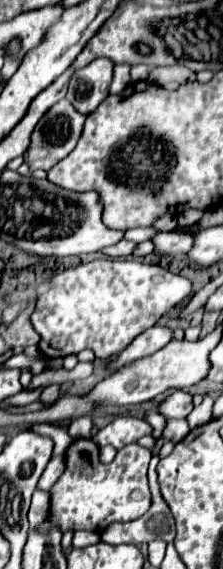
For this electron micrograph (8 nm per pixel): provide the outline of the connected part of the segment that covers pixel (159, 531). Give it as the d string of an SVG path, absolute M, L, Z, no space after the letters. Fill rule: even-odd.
M159 439L156 447L152 451L152 461L150 461L150 469L148 469L148 483L150 483L150 491L152 491L152 507L146 515L142 515L142 519L130 521L130 523L112 523L110 527L106 527L100 537L106 543L149 543L161 539L166 543L174 541L176 536L175 521L170 507L166 505L164 497L160 495L160 485L158 485L158 452L164 444L164 439Z

